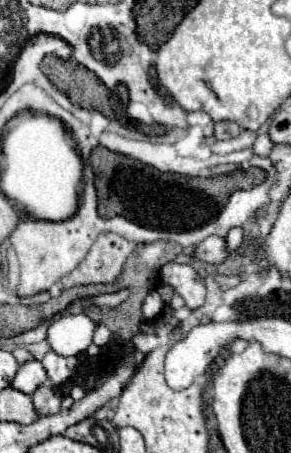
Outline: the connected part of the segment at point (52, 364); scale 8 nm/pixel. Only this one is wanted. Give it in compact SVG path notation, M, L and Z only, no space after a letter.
M53 351L45 353L45 357L43 357L43 367L45 367L49 379L51 379L55 385L65 383L65 381L71 377L75 365L77 365L77 357L59 357L59 355L53 353Z

